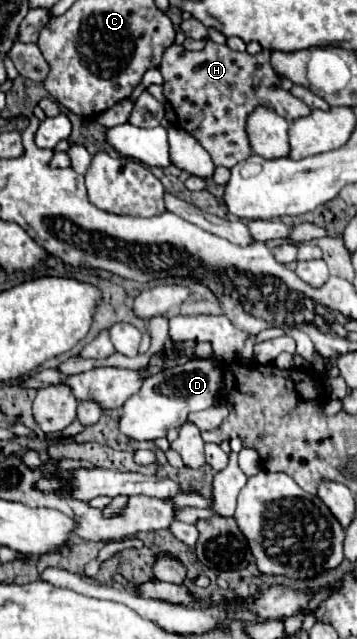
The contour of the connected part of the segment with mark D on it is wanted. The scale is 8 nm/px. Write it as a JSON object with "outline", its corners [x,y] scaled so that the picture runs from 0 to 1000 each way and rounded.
{"outline":[[[597,560],[585,563],[529,563],[468,576],[445,585],[406,592],[389,617],[373,617],[345,632],[345,648],[333,670],[350,682],[373,689],[440,689],[468,682],[473,673],[501,673],[535,645],[585,638],[608,620],[625,613],[625,579]]]}

